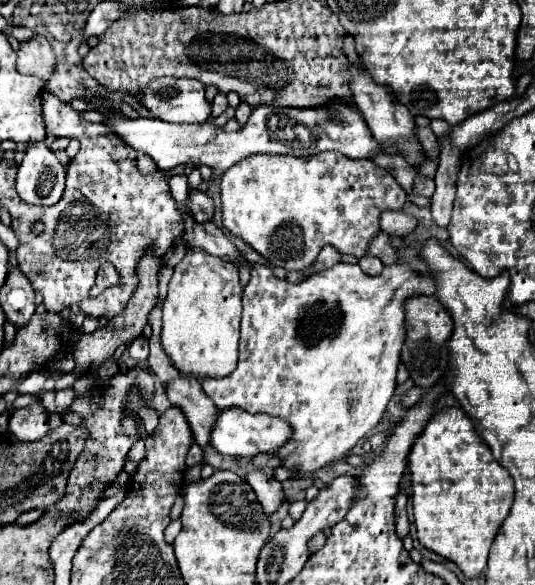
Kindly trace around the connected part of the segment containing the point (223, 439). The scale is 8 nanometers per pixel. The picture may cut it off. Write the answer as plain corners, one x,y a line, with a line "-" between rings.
230,408
226,412
220,412
216,426
212,430
212,446
220,454
228,454
228,456
236,456
236,458
240,458
240,456
252,458
256,454
274,454
290,438
292,438
292,426
286,420
268,416
268,414
248,414
240,408

